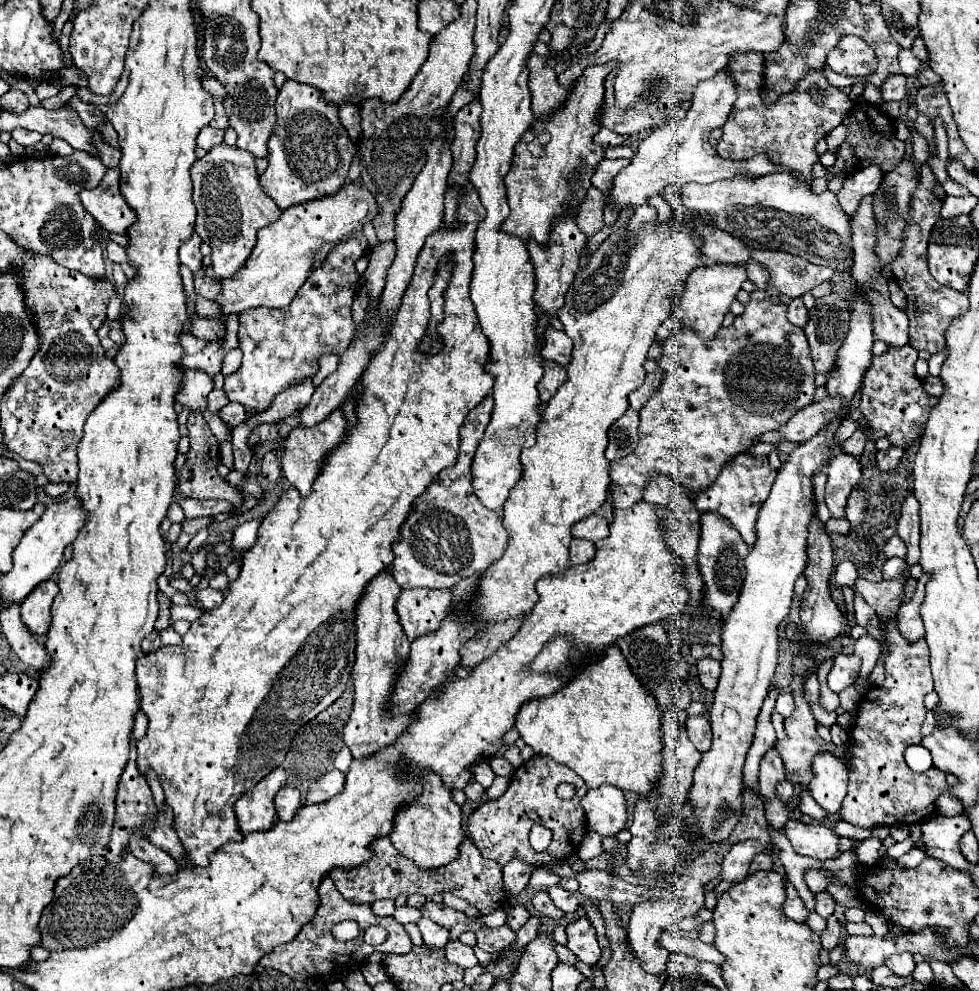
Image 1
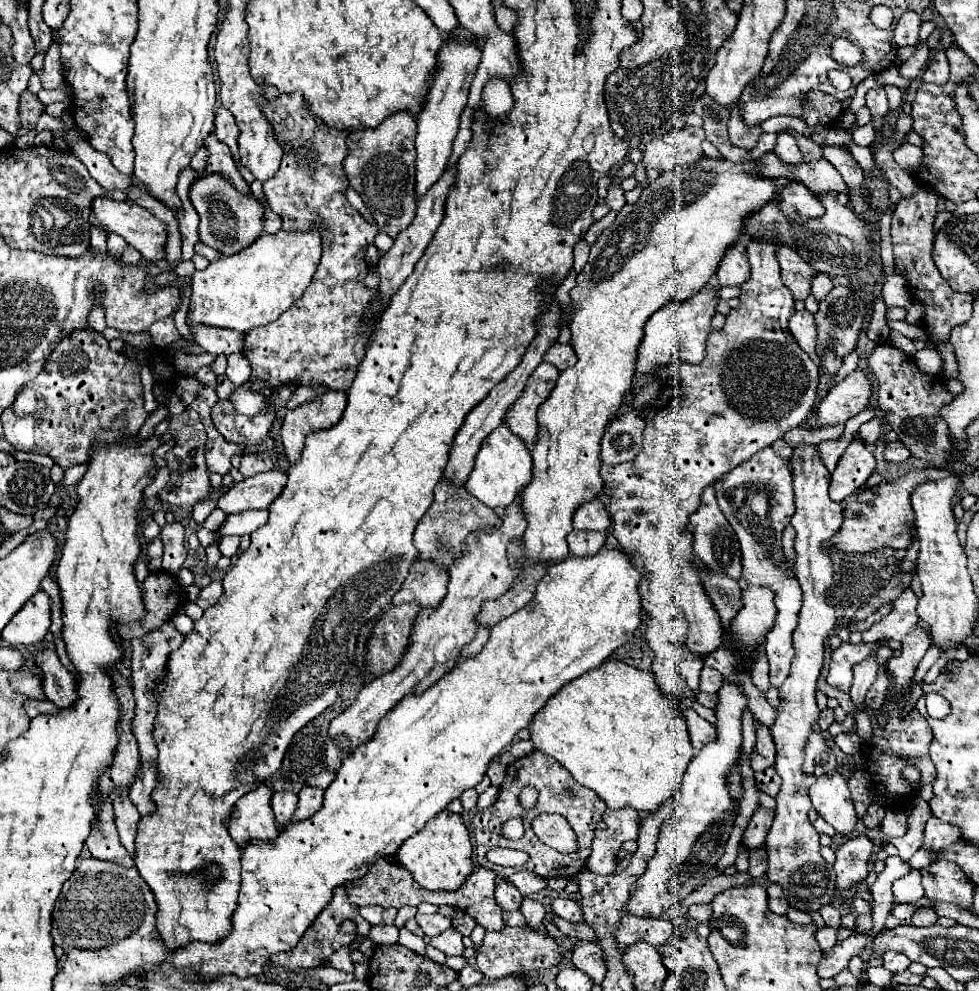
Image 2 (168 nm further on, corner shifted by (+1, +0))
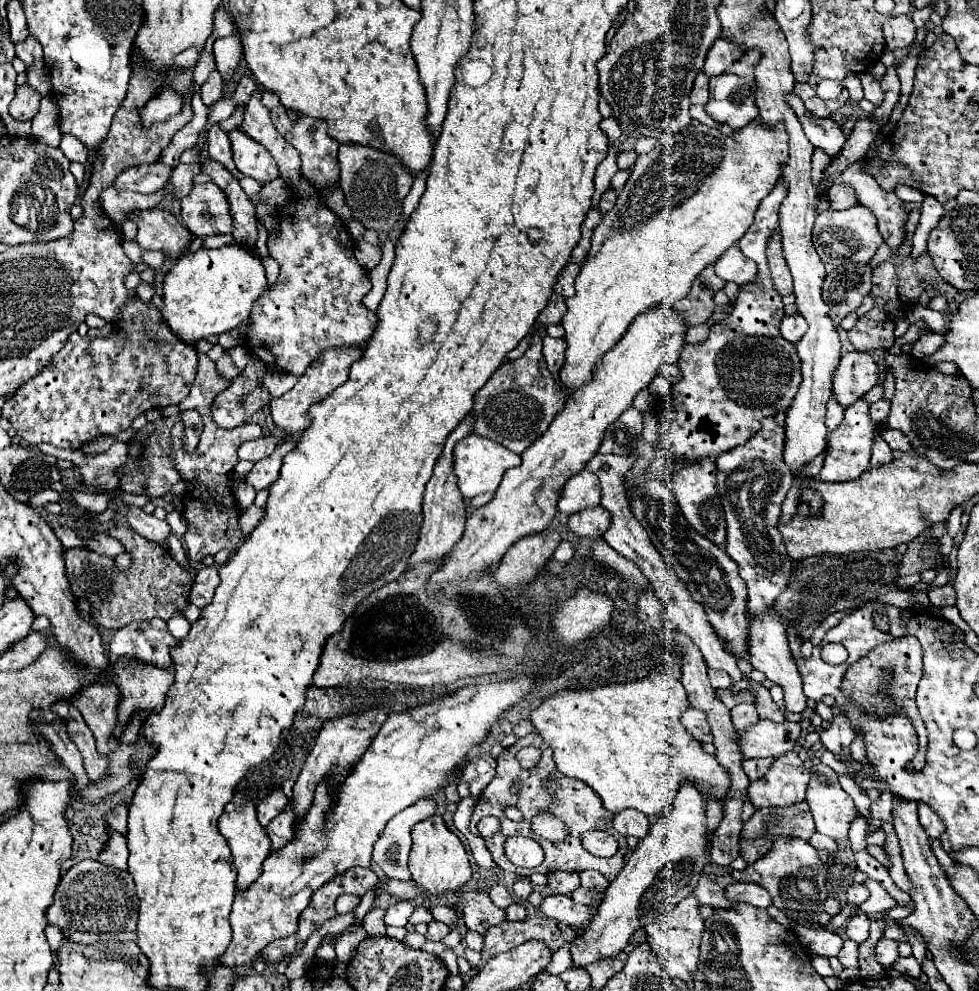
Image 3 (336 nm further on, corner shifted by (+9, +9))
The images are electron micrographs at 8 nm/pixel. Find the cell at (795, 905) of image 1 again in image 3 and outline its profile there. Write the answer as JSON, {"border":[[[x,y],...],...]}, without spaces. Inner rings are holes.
{"border":[[[733,883],[725,889],[725,897],[731,901],[743,901],[761,909],[767,909],[773,903],[769,891],[763,889],[759,883]]]}

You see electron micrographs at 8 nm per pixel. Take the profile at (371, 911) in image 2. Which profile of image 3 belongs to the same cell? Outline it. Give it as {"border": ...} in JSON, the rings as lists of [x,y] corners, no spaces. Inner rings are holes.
{"border":[[[339,895],[339,899],[335,901],[335,909],[337,913],[351,913],[357,905],[359,905],[359,897],[357,895]]]}

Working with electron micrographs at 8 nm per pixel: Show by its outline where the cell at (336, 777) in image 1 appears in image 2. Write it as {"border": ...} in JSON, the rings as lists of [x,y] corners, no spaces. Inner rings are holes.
{"border":[[[309,786],[301,788],[295,816],[291,816],[291,820],[287,824],[293,824],[293,822],[299,822],[299,820],[305,820],[305,818],[313,816],[321,808],[321,802],[323,802],[323,790],[309,788]]]}

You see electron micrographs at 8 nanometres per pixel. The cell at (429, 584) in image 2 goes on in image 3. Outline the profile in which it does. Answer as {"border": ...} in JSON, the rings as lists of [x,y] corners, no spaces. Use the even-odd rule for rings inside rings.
{"border":[[[469,413],[449,433],[449,437],[445,441],[443,455],[437,459],[437,463],[433,467],[433,475],[431,475],[431,479],[427,483],[427,489],[425,489],[425,499],[423,499],[423,525],[421,525],[421,531],[419,531],[419,541],[417,541],[415,553],[407,561],[407,569],[413,569],[413,567],[417,567],[421,563],[427,563],[427,561],[439,561],[447,551],[451,551],[451,547],[455,547],[455,543],[463,535],[467,507],[465,507],[465,501],[463,501],[463,497],[459,493],[457,477],[455,477],[455,471],[453,471],[453,449],[455,449],[457,441],[461,441],[467,435],[471,435],[473,427],[475,427],[475,417]]]}

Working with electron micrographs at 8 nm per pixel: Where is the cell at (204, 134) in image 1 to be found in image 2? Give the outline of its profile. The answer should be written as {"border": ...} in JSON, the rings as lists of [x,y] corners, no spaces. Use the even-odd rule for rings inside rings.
{"border":[[[211,134],[211,136],[207,136],[207,140],[205,140],[205,146],[209,148],[209,152],[211,152],[211,156],[209,156],[209,160],[207,160],[207,172],[209,174],[219,174],[219,176],[223,176],[225,180],[229,180],[229,184],[231,186],[235,186],[241,194],[245,194],[245,196],[249,196],[251,194],[251,190],[249,190],[249,184],[243,180],[243,176],[239,174],[239,170],[237,170],[237,166],[235,166],[235,162],[233,162],[233,158],[231,158],[231,152],[229,152],[229,148],[225,148],[225,144],[221,144],[219,140],[215,140],[215,136]]]}

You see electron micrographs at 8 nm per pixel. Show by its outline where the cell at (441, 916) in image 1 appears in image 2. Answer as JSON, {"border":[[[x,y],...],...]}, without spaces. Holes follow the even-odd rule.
{"border":[[[417,914],[417,924],[421,926],[421,930],[427,934],[427,936],[437,936],[441,932],[445,932],[447,928],[451,928],[451,920],[443,914],[433,914],[433,916],[421,916]]]}

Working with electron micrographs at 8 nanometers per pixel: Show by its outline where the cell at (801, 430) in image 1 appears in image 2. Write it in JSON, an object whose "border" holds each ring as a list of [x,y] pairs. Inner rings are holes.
{"border":[[[863,370],[847,374],[839,384],[835,384],[829,394],[819,402],[811,426],[817,430],[827,424],[845,424],[849,418],[859,414],[869,406],[873,384]]]}

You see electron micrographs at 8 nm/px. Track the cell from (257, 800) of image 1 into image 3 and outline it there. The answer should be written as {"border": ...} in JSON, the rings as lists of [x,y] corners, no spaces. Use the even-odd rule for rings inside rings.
{"border":[[[235,793],[219,819],[219,831],[227,839],[227,845],[233,853],[233,863],[237,867],[237,887],[247,889],[259,877],[261,863],[269,855],[269,847],[271,847],[271,839],[269,839],[265,827],[261,827],[259,819],[257,819],[255,803],[247,795]]]}

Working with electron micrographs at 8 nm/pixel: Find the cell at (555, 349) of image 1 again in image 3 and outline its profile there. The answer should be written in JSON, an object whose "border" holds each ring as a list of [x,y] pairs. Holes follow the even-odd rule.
{"border":[[[543,337],[543,357],[547,361],[547,369],[551,371],[553,377],[557,377],[559,369],[565,363],[565,339],[553,339],[553,337]]]}

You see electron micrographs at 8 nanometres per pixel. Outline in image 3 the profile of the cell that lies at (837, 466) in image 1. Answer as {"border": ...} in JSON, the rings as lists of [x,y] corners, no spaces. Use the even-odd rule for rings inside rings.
{"border":[[[859,399],[855,405],[847,407],[845,419],[839,425],[839,429],[827,435],[827,457],[819,473],[819,479],[825,483],[843,483],[843,481],[857,479],[865,469],[869,469],[871,445],[877,431],[879,431],[879,425],[869,419],[869,403]]]}

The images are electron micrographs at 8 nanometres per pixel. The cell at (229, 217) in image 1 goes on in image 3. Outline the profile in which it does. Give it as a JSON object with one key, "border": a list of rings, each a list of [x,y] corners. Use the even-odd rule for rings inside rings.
{"border":[[[211,181],[197,185],[187,199],[181,199],[181,217],[195,237],[227,235],[233,231],[227,195]]]}

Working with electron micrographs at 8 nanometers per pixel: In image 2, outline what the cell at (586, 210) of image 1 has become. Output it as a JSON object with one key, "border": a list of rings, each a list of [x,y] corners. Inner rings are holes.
{"border":[[[579,240],[577,246],[575,246],[575,262],[573,262],[573,268],[575,272],[579,274],[583,270],[583,266],[587,264],[587,256],[589,256],[589,244],[585,240]]]}

